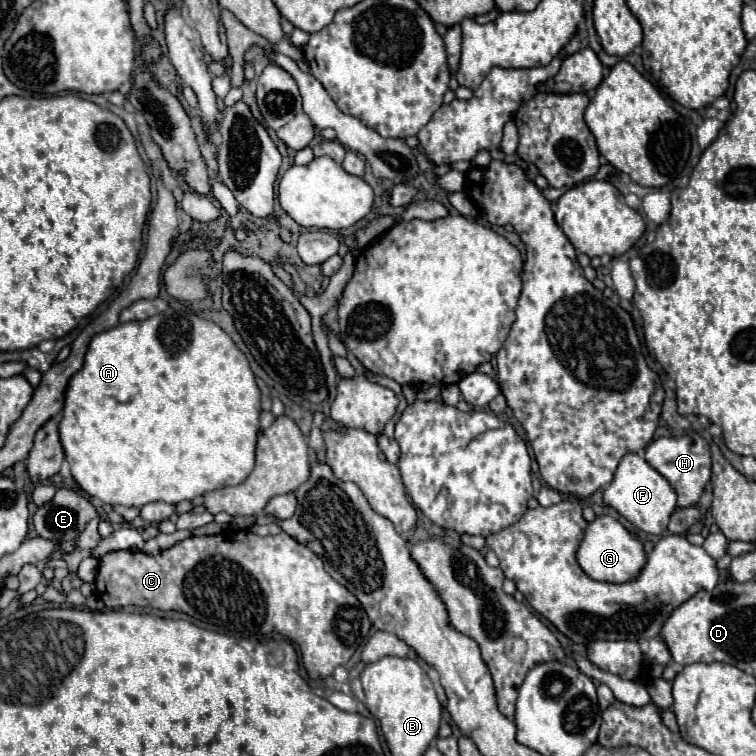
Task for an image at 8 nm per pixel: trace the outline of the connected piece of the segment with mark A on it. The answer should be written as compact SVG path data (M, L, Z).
M168 309L150 319L122 323L114 329L94 335L84 359L84 367L70 379L70 385L66 389L66 401L64 401L62 421L60 421L60 441L76 483L90 497L96 497L108 505L124 505L124 507L138 507L138 509L152 501L178 505L180 501L194 501L208 491L216 491L228 485L238 485L250 475L250 471L254 469L254 449L256 449L256 437L260 431L260 421L258 421L260 411L262 411L260 389L256 385L254 373L244 353L234 345L230 335L224 333L214 321L202 319L190 311Z

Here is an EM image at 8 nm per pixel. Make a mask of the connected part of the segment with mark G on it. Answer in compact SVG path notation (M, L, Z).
M600 515L588 523L588 527L578 543L576 559L582 567L582 571L596 581L626 583L640 573L640 569L646 563L646 553L644 553L642 545L614 517Z

